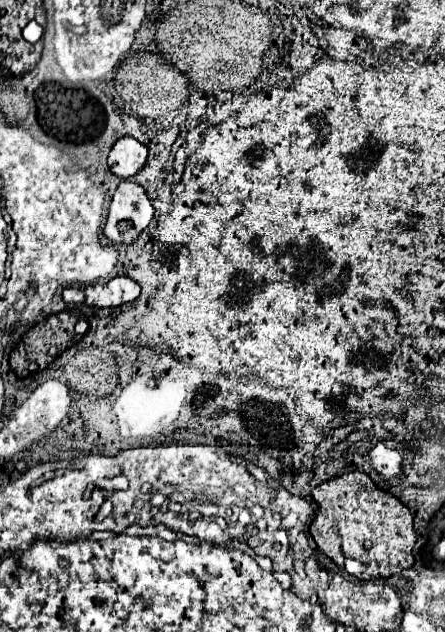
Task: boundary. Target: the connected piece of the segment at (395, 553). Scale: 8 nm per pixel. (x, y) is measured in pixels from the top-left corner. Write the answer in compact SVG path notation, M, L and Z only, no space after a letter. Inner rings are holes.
M353 471L333 477L311 491L313 501L319 505L313 523L309 525L311 537L317 547L343 569L345 559L357 559L367 565L359 579L385 579L413 565L413 545L417 541L411 511L393 495L377 489L367 473Z

